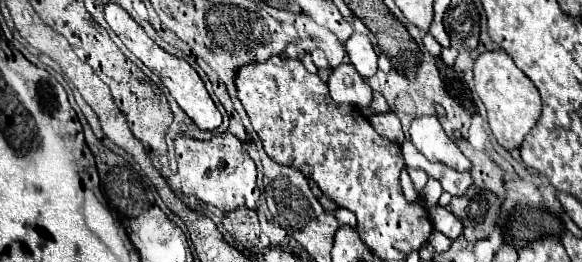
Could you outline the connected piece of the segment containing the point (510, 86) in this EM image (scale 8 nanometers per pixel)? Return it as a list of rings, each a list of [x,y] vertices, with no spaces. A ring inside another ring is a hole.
[[[504,50],[482,52],[474,60],[474,82],[476,92],[488,110],[488,122],[498,144],[504,146],[508,152],[520,148],[526,134],[536,126],[542,112],[540,92],[536,90],[536,86],[528,80],[528,76],[514,64],[514,60]]]

